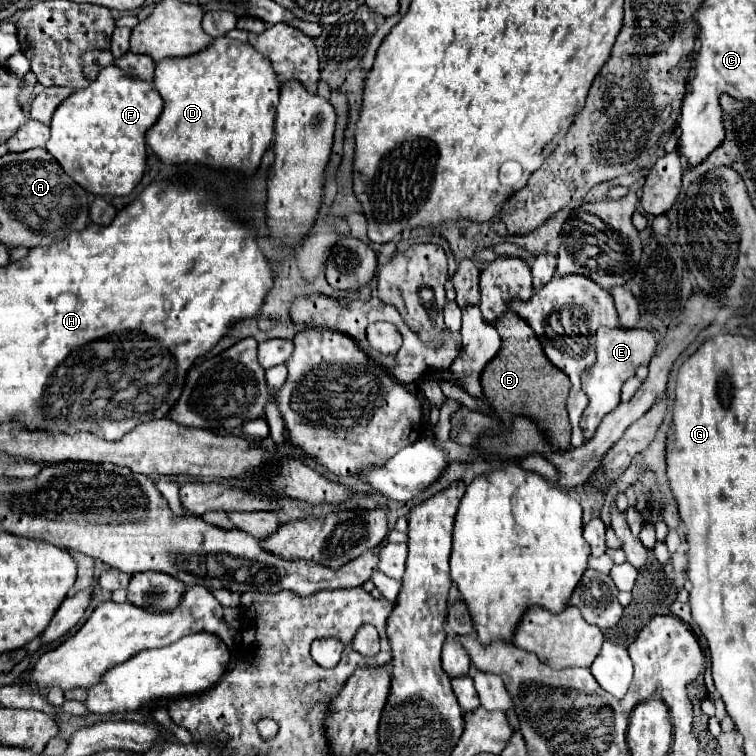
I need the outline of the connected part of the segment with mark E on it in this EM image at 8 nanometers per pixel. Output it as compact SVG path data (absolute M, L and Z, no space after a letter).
M601 329L597 333L597 363L583 375L583 391L589 397L589 403L581 415L579 427L583 431L585 443L595 435L603 417L619 405L623 383L635 375L635 369L639 365L649 365L653 353L655 353L655 347L657 347L657 341L655 341L653 333L645 331L645 329L635 329L635 331Z

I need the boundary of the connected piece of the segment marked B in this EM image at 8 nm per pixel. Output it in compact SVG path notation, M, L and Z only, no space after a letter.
M507 309L507 313L497 319L495 327L501 335L501 351L483 371L481 385L485 399L489 401L497 417L505 423L505 427L511 427L515 417L529 417L545 433L547 443L555 451L569 449L571 423L567 413L567 397L571 391L571 381L563 371L549 363L535 339L535 333L513 311Z

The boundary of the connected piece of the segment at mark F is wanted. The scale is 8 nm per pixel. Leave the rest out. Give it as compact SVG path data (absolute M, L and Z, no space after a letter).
M109 65L99 73L99 77L95 79L95 83L91 83L91 87L75 91L57 107L51 121L51 139L47 141L45 149L57 159L61 169L67 175L71 175L71 179L85 191L93 195L111 195L111 197L129 195L141 181L145 169L147 157L145 133L159 119L161 109L163 101L151 83L131 79L117 65Z

